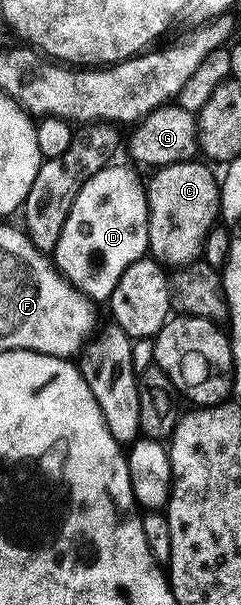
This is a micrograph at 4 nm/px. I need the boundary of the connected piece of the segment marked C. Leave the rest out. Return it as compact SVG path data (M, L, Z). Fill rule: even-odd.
M208 163L166 164L147 180L149 198L148 255L162 266L194 263L202 255L206 234L218 223L221 189Z

